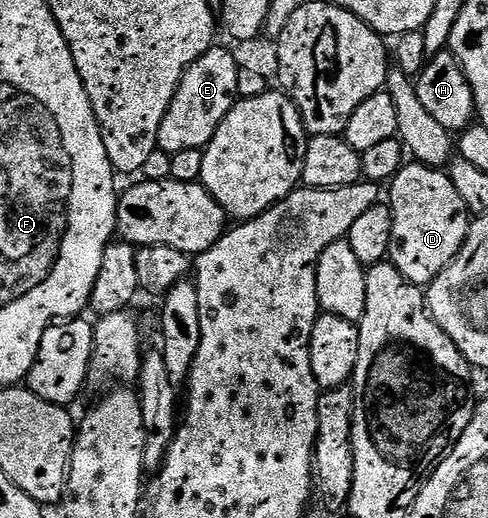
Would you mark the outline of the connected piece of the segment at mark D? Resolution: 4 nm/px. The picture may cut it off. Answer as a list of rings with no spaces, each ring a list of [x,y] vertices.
[[[406,164],[387,186],[387,205],[393,214],[388,261],[411,286],[428,288],[455,260],[469,235],[471,215],[455,192],[444,169]]]

